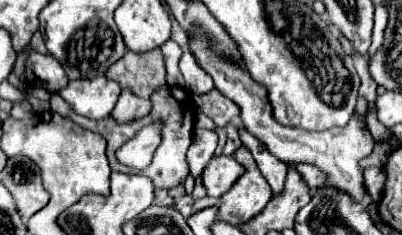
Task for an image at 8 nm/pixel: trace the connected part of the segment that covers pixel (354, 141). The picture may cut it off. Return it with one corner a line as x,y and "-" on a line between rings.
195,31
195,39
189,45
191,45
191,53
197,57
199,65
213,77
215,89
219,89
223,95
227,95
233,103
239,105
245,129
251,135
255,135
257,139
261,139
261,143
265,143
265,147
275,157
279,157
285,163
287,161
315,163
319,169
323,169
329,175
329,179
327,179
329,185
335,185
337,189
347,191
355,201
363,201
365,187
363,187
363,173
359,169
359,161
373,151
373,137
365,125
363,115
355,113
353,119
345,127
331,127
331,129
319,131
319,133
311,133
311,131
297,129
297,127
283,127
277,121
273,121
271,105
267,101
265,89
261,85
257,85
249,73
245,73
237,63
229,63
223,57
219,57
215,51
211,51
207,39
199,31

